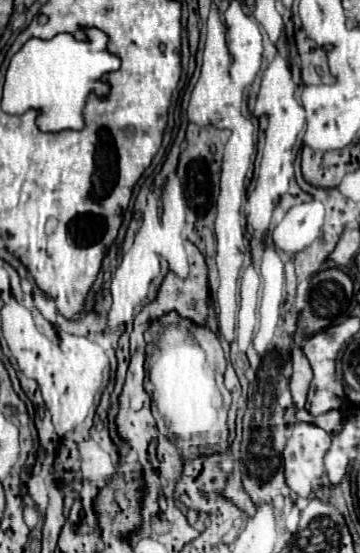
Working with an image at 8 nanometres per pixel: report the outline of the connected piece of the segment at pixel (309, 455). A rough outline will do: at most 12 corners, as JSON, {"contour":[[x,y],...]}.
{"contour":[[296,422],[284,448],[286,484],[308,496],[331,435]]}

